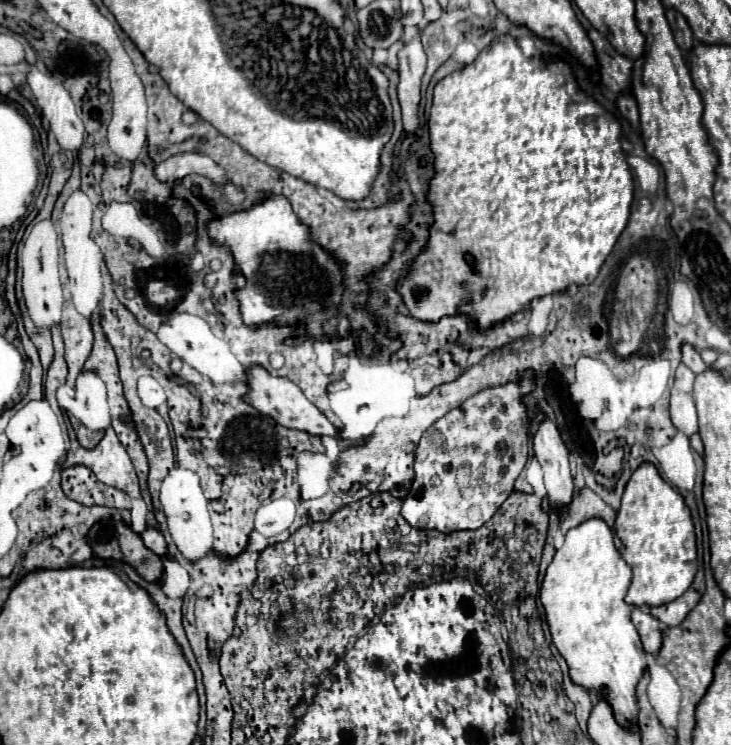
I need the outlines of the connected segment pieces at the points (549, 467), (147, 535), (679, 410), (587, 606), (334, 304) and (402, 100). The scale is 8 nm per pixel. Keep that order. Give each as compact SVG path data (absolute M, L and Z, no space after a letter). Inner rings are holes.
M545 418L533 436L533 450L545 476L549 502L555 510L563 510L573 498L573 480L569 470L569 452L559 436L557 426Z
M147 528L147 530L141 534L141 538L143 538L145 546L147 546L149 550L153 550L155 554L159 554L161 558L167 554L165 538L163 538L163 534L161 534L157 528Z
M681 362L675 372L675 384L671 388L671 422L673 426L683 432L685 436L691 436L697 432L697 412L693 402L693 380L695 374Z
M593 518L579 524L577 528L571 528L565 534L565 544L557 550L541 584L541 602L545 608L553 644L557 646L559 654L567 660L571 680L583 686L589 694L605 698L613 708L615 720L623 728L635 726L635 718L639 714L635 688L643 672L647 670L647 652L643 650L641 638L631 622L631 606L627 606L625 602L629 582L631 568L627 566L627 562L623 562L619 550L615 550L611 528L603 520Z
M269 196L265 202L253 206L247 212L235 212L231 216L213 220L209 224L209 236L215 240L215 244L227 244L231 248L237 264L235 270L247 278L247 286L243 290L237 290L245 324L261 326L275 320L279 324L305 324L307 338L313 340L321 336L337 336L337 324L341 320L339 302L343 294L341 264L309 238L309 228L299 222L285 196Z
M421 30L415 32L413 40L405 42L405 46L397 54L399 58L399 104L403 110L403 126L407 132L415 132L419 126L417 106L421 100L421 78L425 74L427 56L421 44Z

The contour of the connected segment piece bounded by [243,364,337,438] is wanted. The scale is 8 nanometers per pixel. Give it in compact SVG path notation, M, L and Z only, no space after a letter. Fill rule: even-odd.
M255 364L249 370L245 370L247 374L247 394L243 396L243 400L247 404L251 404L255 410L259 410L261 414L271 416L277 424L285 426L285 428L293 428L293 430L305 430L313 436L333 436L337 438L337 428L325 418L325 414L311 404L305 394L301 392L301 388L297 384L293 384L289 378L279 378L279 376L271 376L263 366Z

